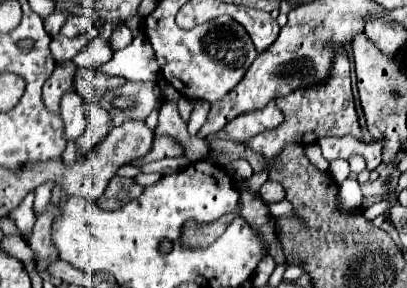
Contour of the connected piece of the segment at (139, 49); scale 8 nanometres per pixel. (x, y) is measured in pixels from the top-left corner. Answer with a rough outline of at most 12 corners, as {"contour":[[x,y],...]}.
{"contour":[[143,34],[97,70],[127,80],[157,80],[153,48]]}

